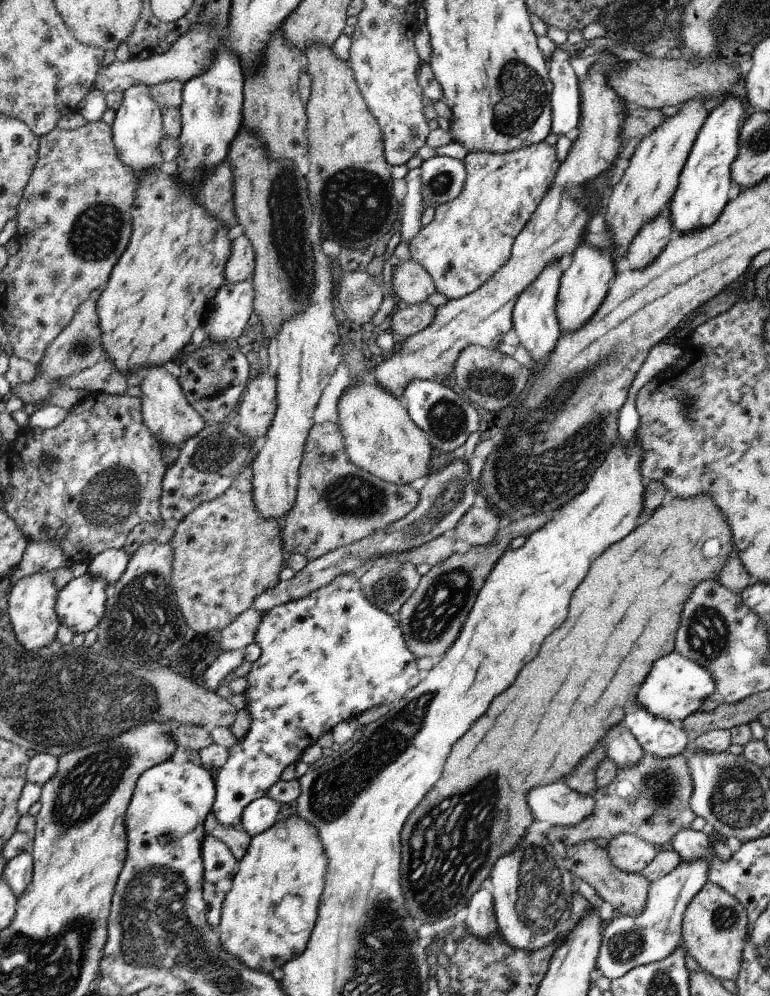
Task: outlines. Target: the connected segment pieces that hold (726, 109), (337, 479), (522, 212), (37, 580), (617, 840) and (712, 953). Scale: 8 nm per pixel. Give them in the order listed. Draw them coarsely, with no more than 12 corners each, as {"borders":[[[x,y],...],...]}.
{"borders":[[[744,97],[696,136],[669,204],[678,234],[712,226],[730,200]],[[314,424],[285,516],[309,561],[406,516],[418,493],[366,472]],[[545,140],[469,152],[409,244],[448,299],[510,260],[561,164]],[[51,572],[14,584],[7,599],[28,652],[55,642],[58,588]],[[633,834],[608,842],[614,866],[640,874],[659,848]],[[707,881],[684,911],[699,968],[736,980],[747,943],[740,900]]]}

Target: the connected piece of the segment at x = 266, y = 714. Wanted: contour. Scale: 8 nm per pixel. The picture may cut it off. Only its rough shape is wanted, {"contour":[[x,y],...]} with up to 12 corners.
{"contour":[[340,574],[264,613],[252,723],[213,773],[239,828],[306,748],[421,681]]}

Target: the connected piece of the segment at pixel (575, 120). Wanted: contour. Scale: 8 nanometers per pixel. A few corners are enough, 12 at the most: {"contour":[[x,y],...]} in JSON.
{"contour":[[570,54],[548,59],[553,84],[551,132],[571,136],[580,124],[579,80]]}

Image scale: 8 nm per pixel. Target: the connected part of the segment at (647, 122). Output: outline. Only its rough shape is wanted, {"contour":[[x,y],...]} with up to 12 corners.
{"contour":[[626,109],[619,158],[636,147],[668,117],[661,110]]}

